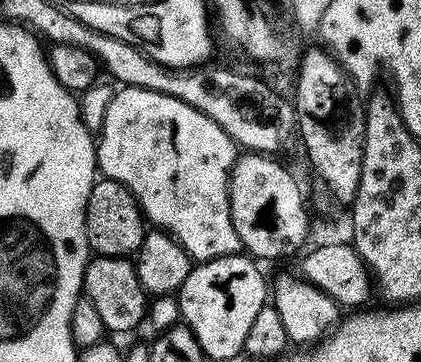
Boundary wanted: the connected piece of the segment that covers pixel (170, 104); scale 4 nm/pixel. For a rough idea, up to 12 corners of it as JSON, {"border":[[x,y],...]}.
{"border":[[121,87],[97,168],[194,262],[241,249],[238,146],[207,115]]}

